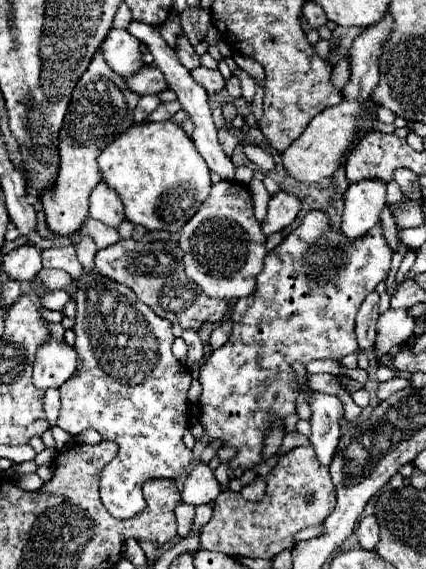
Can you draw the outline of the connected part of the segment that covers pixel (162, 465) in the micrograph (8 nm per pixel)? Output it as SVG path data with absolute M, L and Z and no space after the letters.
M84 271L80 279L76 279L76 323L74 323L74 333L76 333L76 351L82 359L82 373L74 379L70 379L68 383L64 383L60 387L60 401L62 401L62 407L60 407L60 415L58 415L58 427L64 429L66 433L70 435L80 435L82 431L86 429L96 429L102 439L112 439L118 443L120 451L118 455L110 461L110 465L106 469L102 469L102 477L100 477L100 499L104 503L104 507L114 515L114 517L120 517L120 519L128 519L128 517L134 517L138 513L142 512L146 508L146 501L142 494L142 485L148 481L148 479L176 479L190 463L192 463L192 451L184 447L182 443L182 435L184 431L188 429L188 415L190 415L190 403L188 403L188 387L192 383L192 377L188 373L188 367L178 363L172 355L172 341L174 341L174 335L172 335L172 323L158 317L146 303L142 303L134 291L122 283L116 283L112 279L106 279L104 275L98 275L96 271Z

